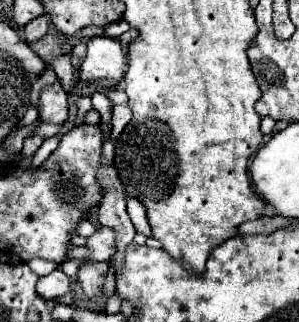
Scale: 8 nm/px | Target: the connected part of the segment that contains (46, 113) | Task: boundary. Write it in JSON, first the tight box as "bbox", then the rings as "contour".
{"bbox":[39,86,67,124],"contour":[[[47,86],[41,92],[41,104],[39,104],[39,116],[43,122],[53,122],[53,124],[63,124],[67,120],[67,94],[59,86]]]}

